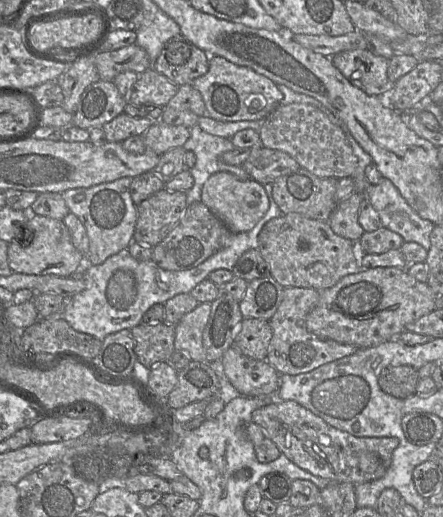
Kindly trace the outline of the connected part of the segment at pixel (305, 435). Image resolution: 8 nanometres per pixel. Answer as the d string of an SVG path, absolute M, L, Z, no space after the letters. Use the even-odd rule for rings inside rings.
M276 401L255 410L252 421L259 425L290 461L331 483L354 485L382 478L391 465L398 439L392 437L359 438L336 429L299 403Z

